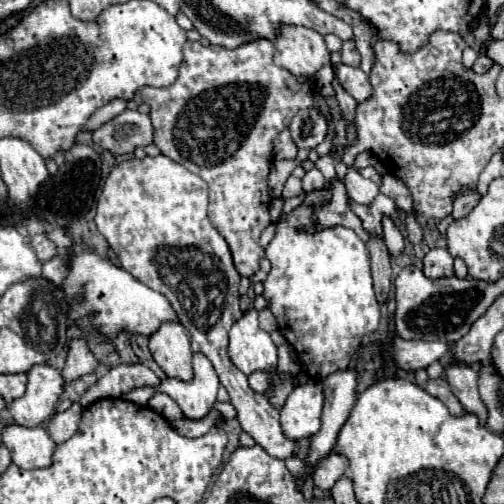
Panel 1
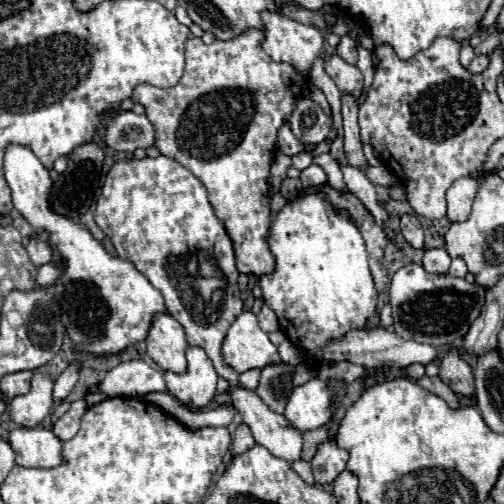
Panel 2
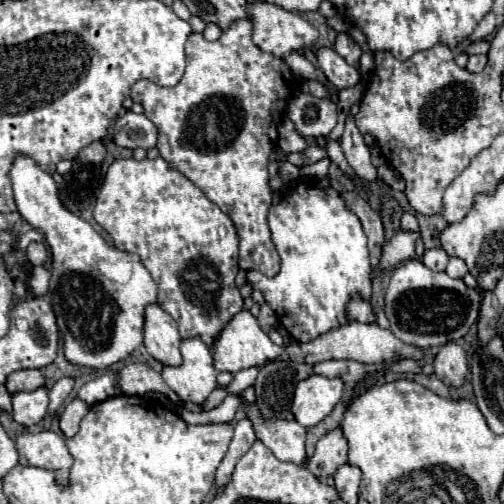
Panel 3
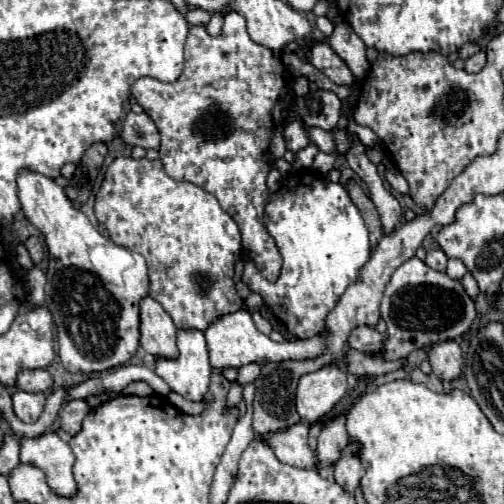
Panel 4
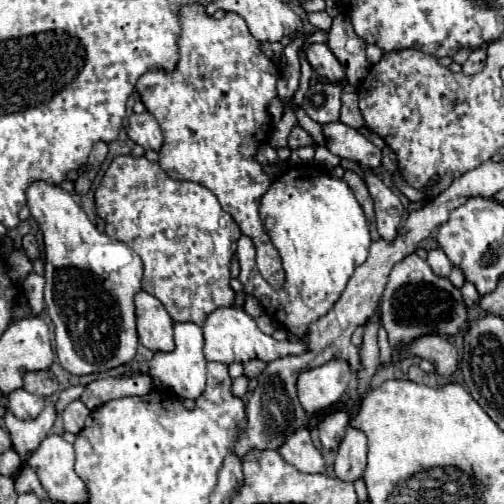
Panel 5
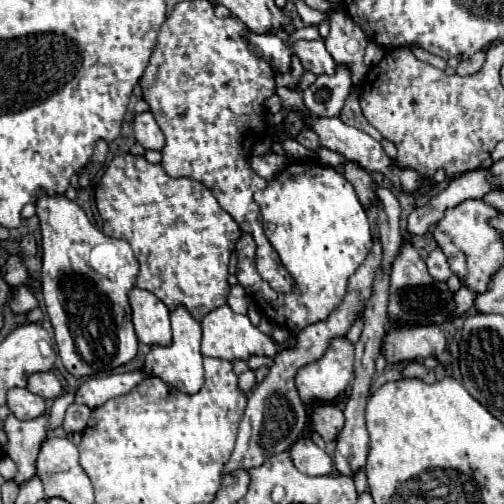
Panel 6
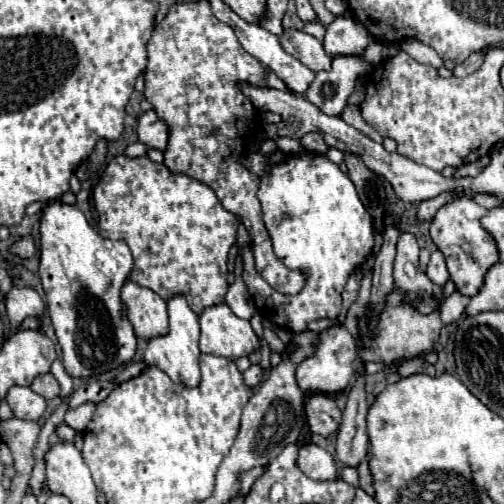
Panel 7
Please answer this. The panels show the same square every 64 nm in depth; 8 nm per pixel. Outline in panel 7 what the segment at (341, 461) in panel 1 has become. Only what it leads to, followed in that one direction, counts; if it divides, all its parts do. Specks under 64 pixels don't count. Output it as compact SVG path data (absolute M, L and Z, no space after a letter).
M310 394L306 398L304 410L310 430L320 436L334 434L342 422L342 412L338 410L334 398L328 394Z

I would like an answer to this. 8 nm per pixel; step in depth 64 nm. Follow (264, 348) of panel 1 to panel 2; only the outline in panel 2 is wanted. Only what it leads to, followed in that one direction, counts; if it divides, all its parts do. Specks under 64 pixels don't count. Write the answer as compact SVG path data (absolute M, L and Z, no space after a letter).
M242 312L230 326L222 342L224 364L236 372L264 368L278 364L278 348L270 342L268 334L260 330L258 318L252 312Z

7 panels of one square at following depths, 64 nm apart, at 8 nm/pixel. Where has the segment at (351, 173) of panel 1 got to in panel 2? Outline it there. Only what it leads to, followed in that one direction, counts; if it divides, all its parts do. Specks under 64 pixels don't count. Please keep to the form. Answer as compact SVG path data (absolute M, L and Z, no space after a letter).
M342 166L340 168L342 174L344 174L344 182L346 182L346 188L358 196L364 206L374 214L374 218L380 218L384 224L388 220L388 212L380 206L380 202L376 200L376 190L374 190L374 184L358 170L358 168L352 168L352 166Z

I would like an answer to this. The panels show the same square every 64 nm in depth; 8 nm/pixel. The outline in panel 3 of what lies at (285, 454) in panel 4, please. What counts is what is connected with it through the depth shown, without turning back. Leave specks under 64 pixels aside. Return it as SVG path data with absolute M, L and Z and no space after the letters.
M256 404L244 408L246 416L252 416L256 438L262 444L266 444L278 460L292 464L306 464L304 426L300 426L296 420L264 420L264 416L256 412Z

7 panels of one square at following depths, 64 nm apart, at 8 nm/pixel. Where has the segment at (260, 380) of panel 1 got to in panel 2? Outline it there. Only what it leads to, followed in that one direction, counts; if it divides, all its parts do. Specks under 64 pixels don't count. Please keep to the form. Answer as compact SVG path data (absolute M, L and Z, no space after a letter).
M248 370L248 372L242 372L240 374L240 378L238 378L238 382L242 384L242 388L246 388L246 390L254 390L256 388L256 384L258 384L258 378L260 378L260 370Z

